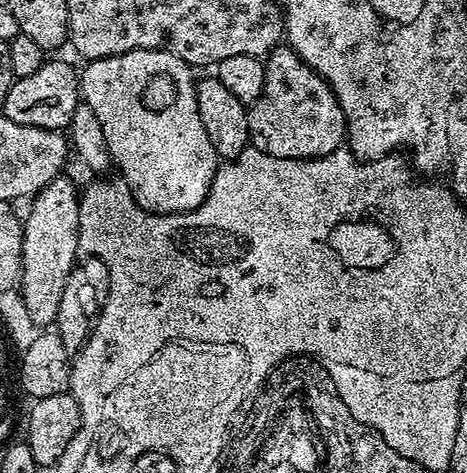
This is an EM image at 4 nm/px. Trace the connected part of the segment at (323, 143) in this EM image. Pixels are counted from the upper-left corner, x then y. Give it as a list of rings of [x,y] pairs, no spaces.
[[[277,45],[264,59],[266,81],[262,93],[248,107],[248,138],[251,146],[262,153],[283,159],[320,159],[332,151],[341,150],[346,139],[346,124],[342,105],[328,82],[310,65],[300,60],[300,54],[287,45]]]

